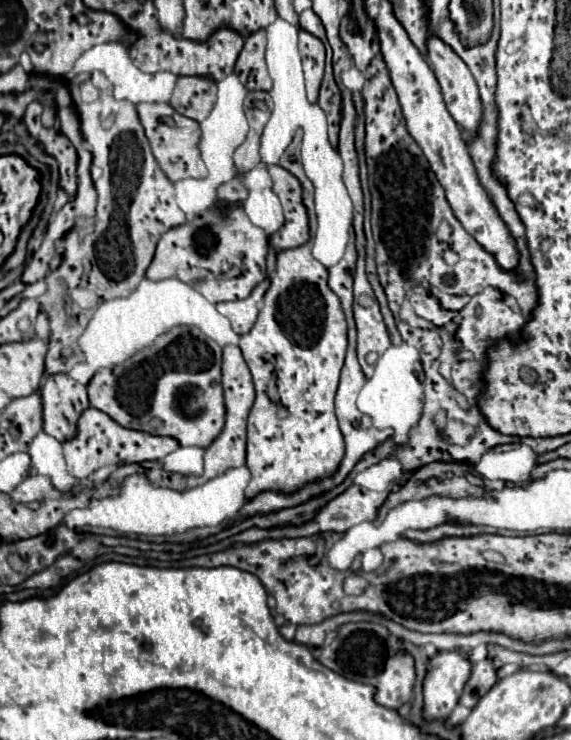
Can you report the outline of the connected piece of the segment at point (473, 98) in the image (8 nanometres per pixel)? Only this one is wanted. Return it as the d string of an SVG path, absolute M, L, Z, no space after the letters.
M429 38L429 40L427 40L427 48L429 48L429 54L427 54L429 66L431 66L433 74L437 76L439 84L441 84L443 98L445 98L445 106L447 106L449 114L451 114L453 120L463 128L463 132L467 132L467 134L477 134L477 126L481 126L483 108L481 108L481 98L479 98L479 92L477 92L477 84L475 84L475 80L473 80L469 68L467 68L465 62L463 62L449 46L445 46L439 38Z

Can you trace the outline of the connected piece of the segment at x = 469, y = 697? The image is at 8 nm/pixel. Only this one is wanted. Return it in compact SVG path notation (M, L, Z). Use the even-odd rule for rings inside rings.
M483 660L471 668L471 678L465 684L465 690L459 698L459 704L465 708L473 708L479 698L497 682L497 670L493 668L491 660Z

